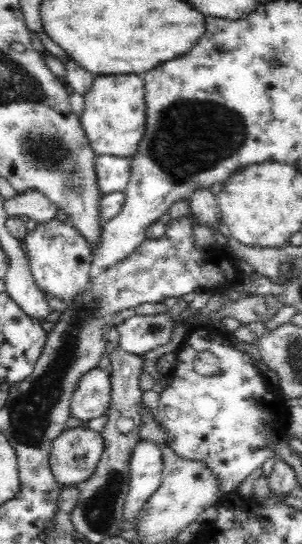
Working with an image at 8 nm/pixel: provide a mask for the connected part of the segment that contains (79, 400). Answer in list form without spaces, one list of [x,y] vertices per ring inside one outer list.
[[[96,367],[85,373],[78,382],[70,405],[70,417],[87,423],[93,417],[108,414],[112,395],[110,372]]]

